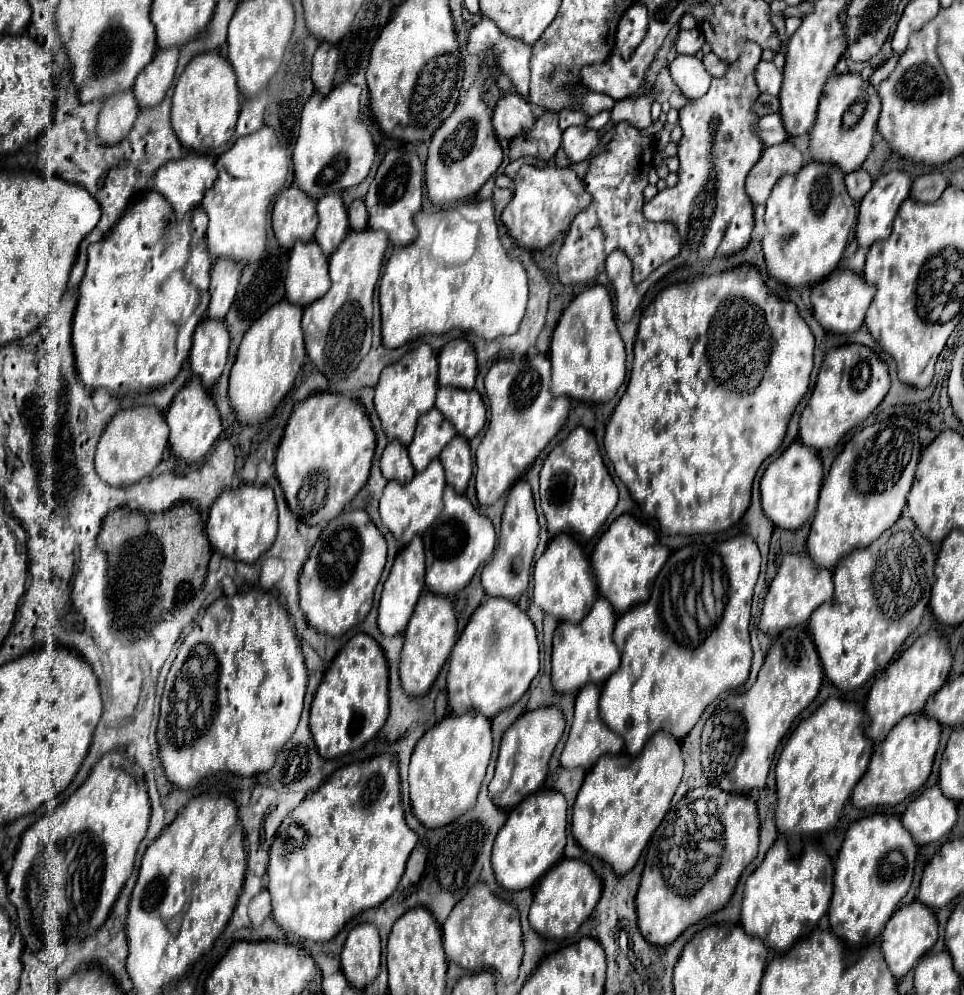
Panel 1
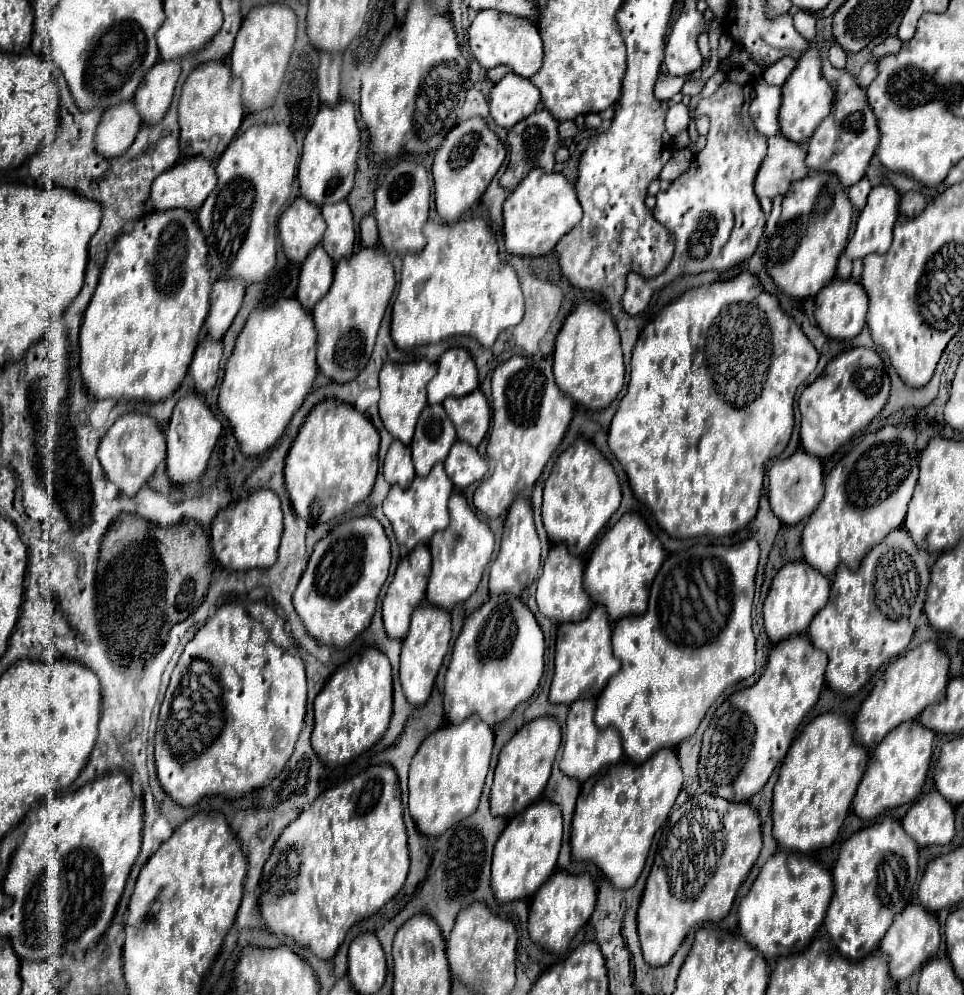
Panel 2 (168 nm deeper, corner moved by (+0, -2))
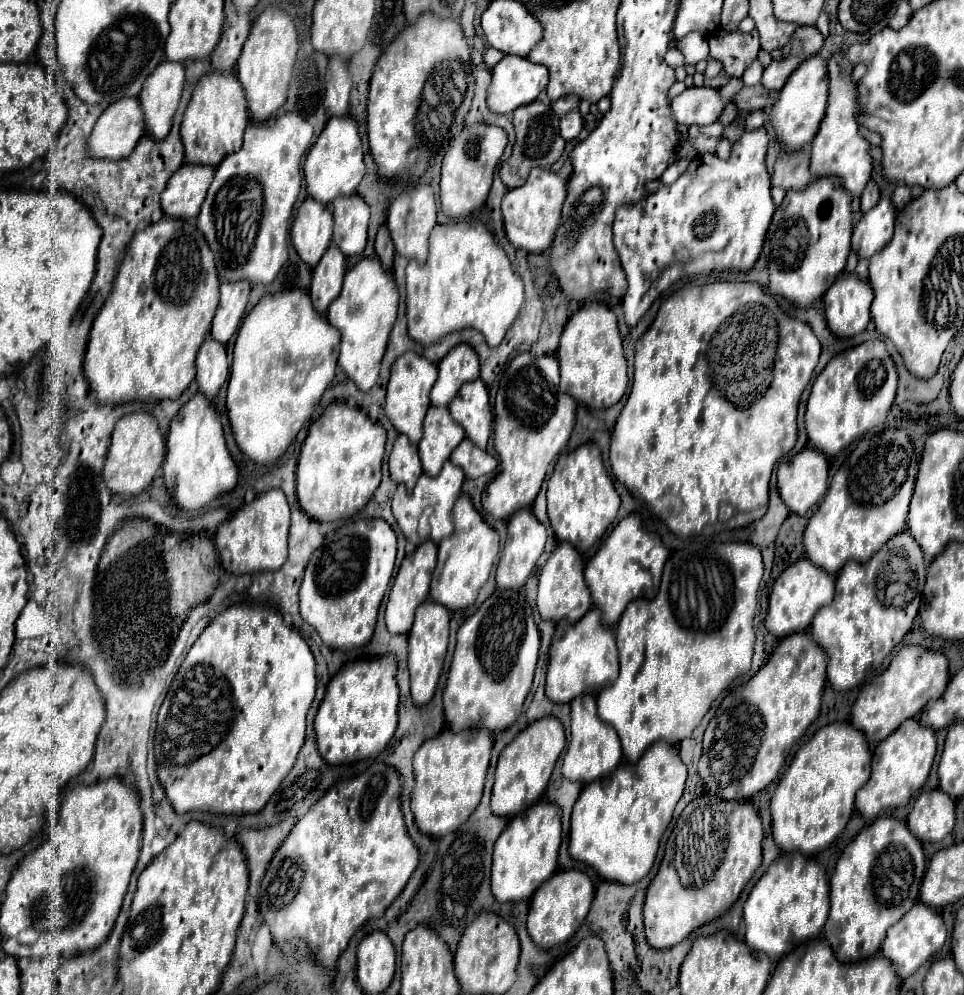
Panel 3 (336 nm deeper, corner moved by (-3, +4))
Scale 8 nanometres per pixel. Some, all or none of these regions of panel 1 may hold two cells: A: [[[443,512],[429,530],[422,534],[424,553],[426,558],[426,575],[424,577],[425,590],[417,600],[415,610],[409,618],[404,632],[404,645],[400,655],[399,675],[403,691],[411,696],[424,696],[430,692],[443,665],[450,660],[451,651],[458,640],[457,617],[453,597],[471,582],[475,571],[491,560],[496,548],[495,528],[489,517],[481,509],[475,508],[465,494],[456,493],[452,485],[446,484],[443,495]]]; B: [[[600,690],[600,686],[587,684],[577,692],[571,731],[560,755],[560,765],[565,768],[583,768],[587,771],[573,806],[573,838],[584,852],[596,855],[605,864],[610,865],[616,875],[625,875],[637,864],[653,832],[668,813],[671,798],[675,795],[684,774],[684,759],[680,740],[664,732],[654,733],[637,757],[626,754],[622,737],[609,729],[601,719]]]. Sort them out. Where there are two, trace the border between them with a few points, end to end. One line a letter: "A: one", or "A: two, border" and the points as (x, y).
A: two, border (425, 589), (439, 594), (452, 599)
B: two, border (623, 752), (621, 751), (615, 755), (603, 755), (587, 771)

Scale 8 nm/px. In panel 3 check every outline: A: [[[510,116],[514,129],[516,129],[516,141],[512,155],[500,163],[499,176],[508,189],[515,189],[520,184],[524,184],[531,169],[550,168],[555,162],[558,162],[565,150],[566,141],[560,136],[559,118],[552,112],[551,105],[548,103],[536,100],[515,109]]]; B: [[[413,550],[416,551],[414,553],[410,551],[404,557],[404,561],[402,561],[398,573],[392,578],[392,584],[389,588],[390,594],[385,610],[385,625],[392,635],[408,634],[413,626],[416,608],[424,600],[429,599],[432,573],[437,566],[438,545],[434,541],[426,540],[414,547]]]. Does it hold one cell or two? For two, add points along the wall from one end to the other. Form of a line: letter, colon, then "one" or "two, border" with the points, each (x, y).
A: one
B: one

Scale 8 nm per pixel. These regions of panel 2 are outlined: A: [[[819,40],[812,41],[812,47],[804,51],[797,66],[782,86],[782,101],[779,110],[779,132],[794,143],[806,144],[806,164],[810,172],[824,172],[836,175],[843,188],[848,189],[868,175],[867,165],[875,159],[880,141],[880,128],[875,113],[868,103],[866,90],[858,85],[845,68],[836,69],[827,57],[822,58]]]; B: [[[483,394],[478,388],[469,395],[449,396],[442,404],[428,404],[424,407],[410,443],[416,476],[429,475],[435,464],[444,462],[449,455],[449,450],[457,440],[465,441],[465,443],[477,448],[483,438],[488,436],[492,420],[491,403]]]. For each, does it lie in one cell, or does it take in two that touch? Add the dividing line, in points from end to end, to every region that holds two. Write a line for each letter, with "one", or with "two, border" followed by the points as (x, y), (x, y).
A: two, border (822, 58), (821, 70), (832, 89), (833, 99), (830, 111), (813, 131), (806, 144)
B: two, border (442, 404), (441, 406), (454, 428), (457, 439)

